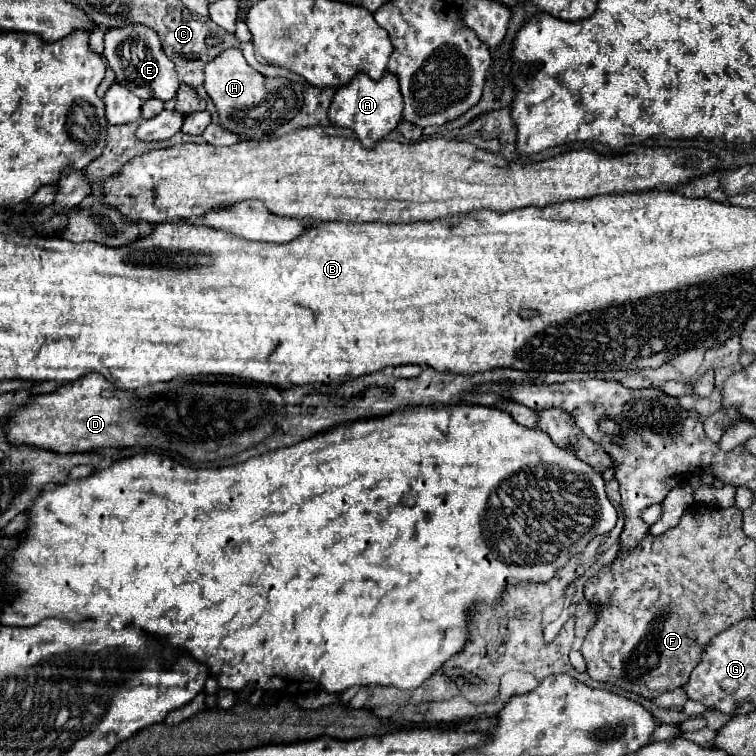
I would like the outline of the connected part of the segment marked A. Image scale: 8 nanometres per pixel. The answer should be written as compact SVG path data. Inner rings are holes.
M358 72L348 84L336 90L328 110L328 118L332 120L334 126L346 126L354 130L358 140L370 148L400 124L402 108L404 100L400 94L400 82L396 74L386 72L380 80L372 80L370 76Z

